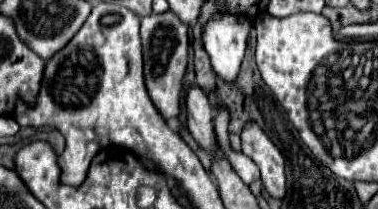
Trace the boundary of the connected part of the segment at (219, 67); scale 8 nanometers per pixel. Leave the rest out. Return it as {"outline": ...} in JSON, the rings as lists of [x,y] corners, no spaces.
{"outline":[[[217,16],[205,26],[203,44],[211,58],[211,66],[227,84],[235,84],[239,76],[249,32],[251,20],[245,16]]]}

